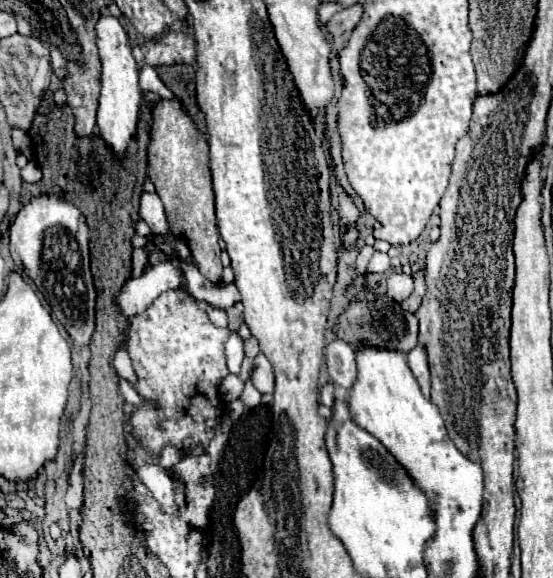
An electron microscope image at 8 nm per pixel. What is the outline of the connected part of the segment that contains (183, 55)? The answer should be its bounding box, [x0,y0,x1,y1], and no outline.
[132,30,196,70]

